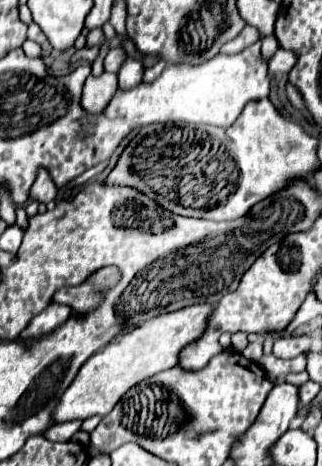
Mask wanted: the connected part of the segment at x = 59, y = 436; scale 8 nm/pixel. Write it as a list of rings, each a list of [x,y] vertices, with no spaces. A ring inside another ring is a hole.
[[[79,420],[65,422],[65,424],[55,424],[51,430],[47,430],[45,438],[47,438],[47,440],[53,440],[53,442],[61,442],[61,440],[65,442],[65,440],[69,440],[69,438],[79,430],[79,426],[81,426]]]

